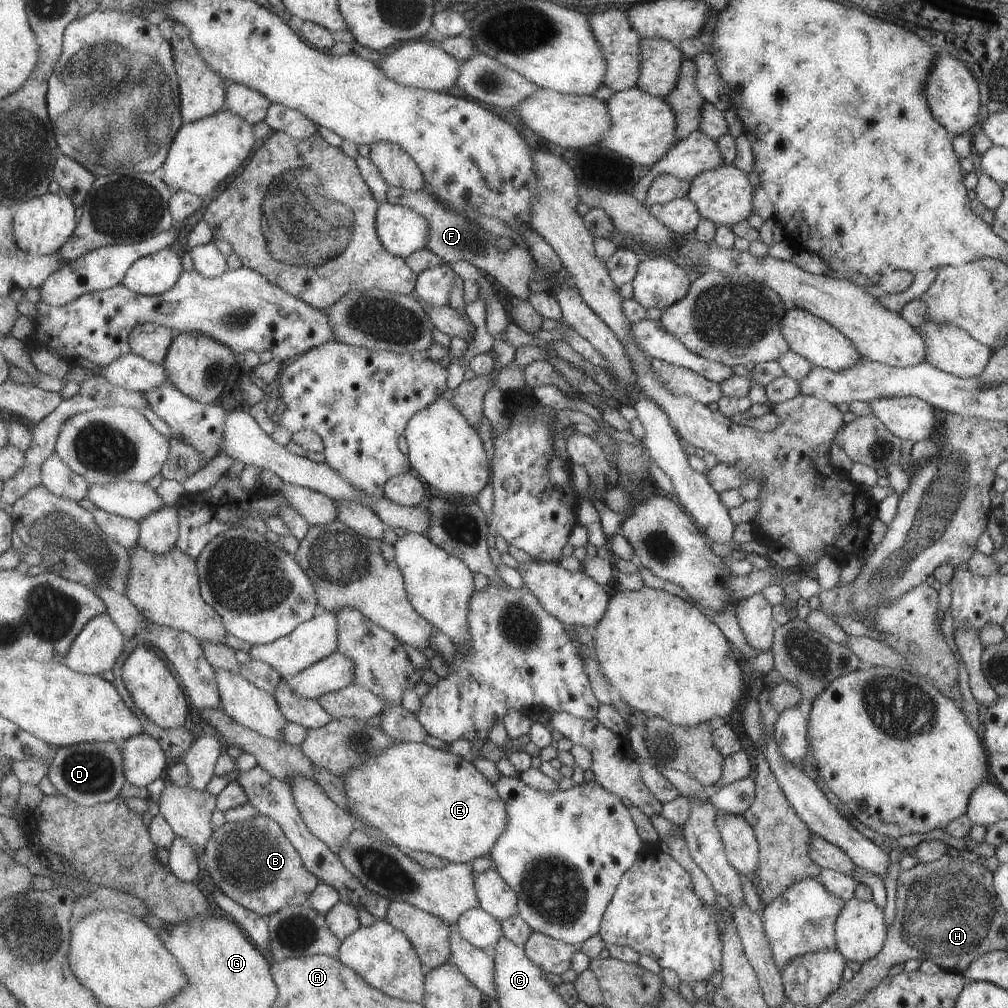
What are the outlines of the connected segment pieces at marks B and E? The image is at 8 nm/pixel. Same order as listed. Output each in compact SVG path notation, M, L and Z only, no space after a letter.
M259 814L243 822L227 821L223 826L215 828L213 838L204 849L206 852L204 868L209 872L218 889L235 902L266 918L289 905L308 906L311 895L321 884L320 878L306 867L302 854L295 848L286 831L271 816Z
M398 742L391 745L389 749L383 749L382 753L376 757L369 757L365 765L357 765L356 769L351 769L350 773L342 776L346 786L348 796L348 806L355 819L360 819L366 825L382 831L395 845L404 850L419 851L421 853L431 853L441 858L450 860L452 863L470 864L475 858L484 856L490 858L490 852L494 849L499 838L505 833L510 816L506 809L506 802L503 802L497 787L478 769L475 763L469 761L469 757L455 755L447 750L439 750L425 743Z

